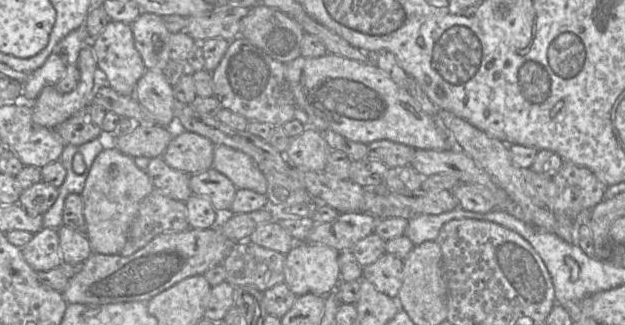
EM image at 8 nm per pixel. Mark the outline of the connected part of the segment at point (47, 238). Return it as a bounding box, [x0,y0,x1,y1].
[22,228,63,272]

